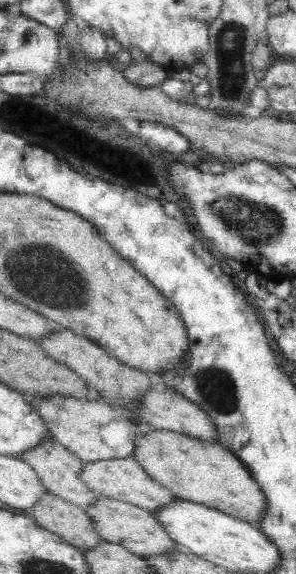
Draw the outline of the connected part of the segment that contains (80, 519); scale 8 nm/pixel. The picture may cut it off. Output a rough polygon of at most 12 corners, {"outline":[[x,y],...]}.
{"outline":[[49,491],[23,511],[85,552],[102,541],[85,508]]}

